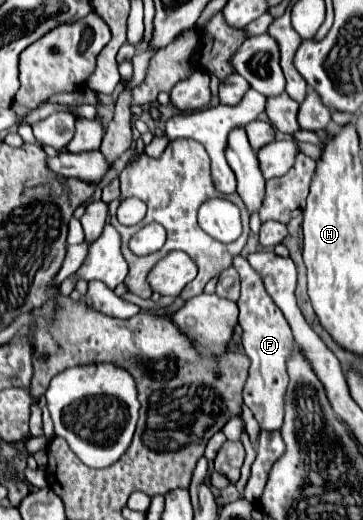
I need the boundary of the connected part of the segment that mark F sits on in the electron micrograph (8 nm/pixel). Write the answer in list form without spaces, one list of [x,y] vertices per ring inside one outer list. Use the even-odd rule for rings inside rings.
[[[236,256],[234,268],[238,270],[240,282],[242,282],[242,290],[238,298],[240,326],[244,330],[242,344],[244,344],[246,356],[250,358],[250,376],[242,392],[244,404],[254,412],[262,430],[280,430],[284,424],[284,396],[286,396],[286,386],[288,386],[286,362],[296,352],[294,336],[282,310],[268,296],[260,274],[248,264],[248,260],[242,256]]]

